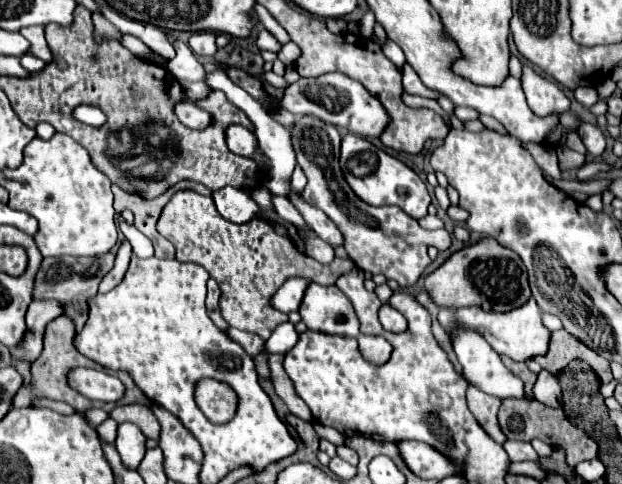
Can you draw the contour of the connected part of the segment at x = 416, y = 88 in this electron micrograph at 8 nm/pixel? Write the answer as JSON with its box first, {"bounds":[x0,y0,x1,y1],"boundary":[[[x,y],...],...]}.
{"bounds":[403,64,441,100],"boundary":[[[409,64],[403,66],[403,88],[409,94],[417,94],[417,96],[423,96],[423,98],[431,98],[431,100],[439,100],[441,98],[439,92],[429,90],[427,86],[423,86],[423,82],[419,80],[419,76],[415,74],[415,70]]]}

